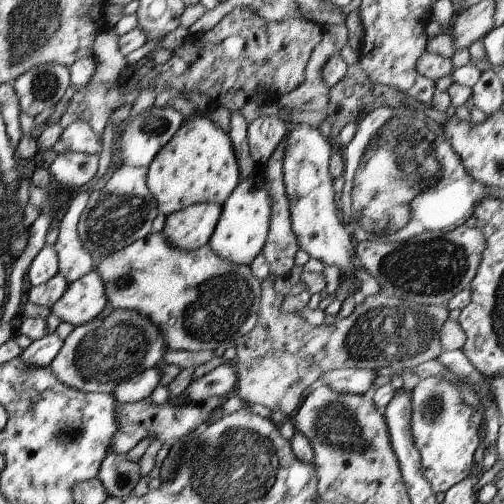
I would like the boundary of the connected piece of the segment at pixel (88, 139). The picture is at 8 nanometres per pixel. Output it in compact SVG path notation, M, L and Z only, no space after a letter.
M73 122L61 132L59 140L55 142L55 146L51 150L55 154L81 152L81 154L99 156L101 154L101 138L97 138L97 134L93 132L93 128L89 124Z

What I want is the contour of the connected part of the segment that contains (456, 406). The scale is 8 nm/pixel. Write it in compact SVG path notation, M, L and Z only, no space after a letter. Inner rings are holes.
M441 374L419 380L411 390L411 436L421 458L421 476L431 484L431 490L447 492L457 482L465 480L473 470L473 452L479 446L479 428L483 414L465 404L457 384L443 380Z

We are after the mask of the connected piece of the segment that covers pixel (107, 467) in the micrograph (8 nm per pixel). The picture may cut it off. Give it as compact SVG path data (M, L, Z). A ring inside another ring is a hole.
M107 454L95 478L101 482L107 496L117 496L125 500L141 476L139 476L139 466L129 462L125 456Z

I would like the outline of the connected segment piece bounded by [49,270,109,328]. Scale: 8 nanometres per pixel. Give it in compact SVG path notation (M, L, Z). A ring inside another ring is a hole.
M93 270L69 284L63 296L49 310L61 322L69 322L75 328L89 324L97 316L103 316L109 310L109 304L101 276Z

